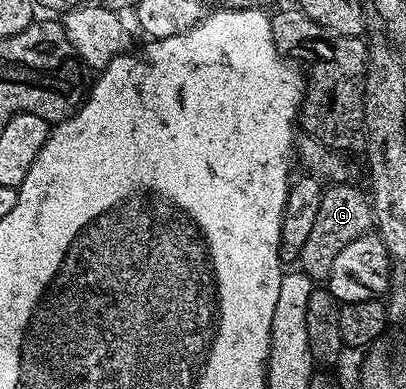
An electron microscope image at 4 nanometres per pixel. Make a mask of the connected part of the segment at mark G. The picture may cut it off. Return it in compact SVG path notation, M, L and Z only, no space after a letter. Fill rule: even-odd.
M330 184L322 191L320 208L313 221L312 232L305 241L300 257L300 269L312 280L326 280L332 272L336 256L340 255L348 244L367 233L372 226L372 207L370 199L354 186Z

